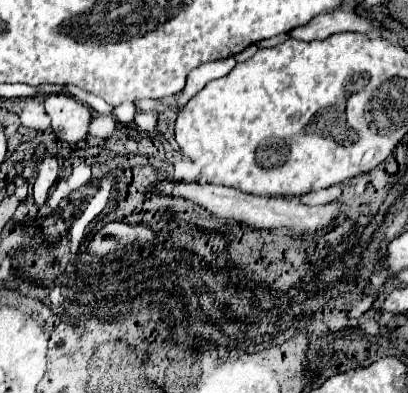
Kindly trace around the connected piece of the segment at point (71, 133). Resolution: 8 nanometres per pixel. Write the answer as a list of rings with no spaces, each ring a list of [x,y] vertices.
[[[66,93],[48,95],[44,107],[48,117],[52,119],[52,129],[60,141],[78,143],[88,137],[92,113],[86,105],[78,103],[76,97]]]

